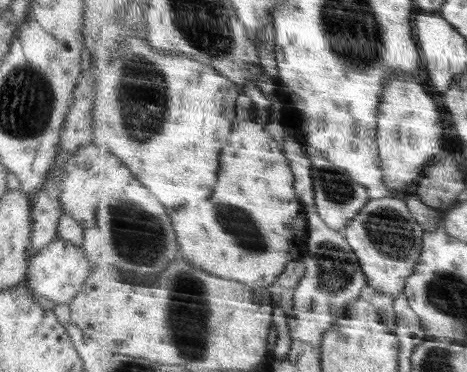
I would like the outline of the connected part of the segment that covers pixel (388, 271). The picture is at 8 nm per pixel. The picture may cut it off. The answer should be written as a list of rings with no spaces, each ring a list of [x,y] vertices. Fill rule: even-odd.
[[[396,197],[372,199],[368,206],[344,229],[347,240],[359,255],[371,287],[398,297],[421,264],[426,229],[411,212],[406,200]]]

